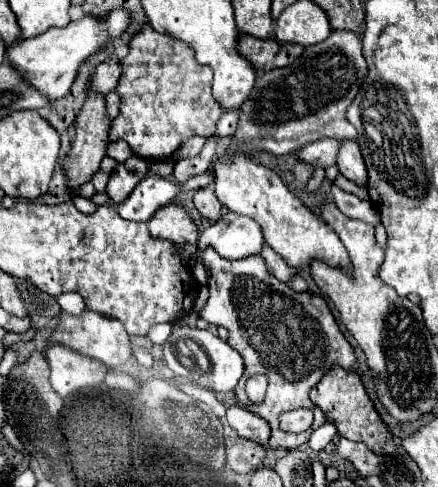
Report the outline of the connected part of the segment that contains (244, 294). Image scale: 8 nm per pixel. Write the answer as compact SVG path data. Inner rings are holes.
M214 248L202 250L202 264L208 272L208 290L210 296L200 310L200 318L210 324L228 328L228 344L244 358L244 374L236 386L236 398L254 414L268 420L272 426L270 448L272 450L290 450L300 444L306 444L310 434L326 422L322 410L310 402L308 392L314 384L322 380L326 370L334 364L340 364L346 370L352 370L356 354L348 340L342 336L326 300L312 292L294 292L288 284L276 280L260 256L248 256L242 260L220 258ZM252 374L268 376L268 390L260 404L250 402L244 390L244 382ZM296 408L310 408L314 412L314 424L302 434L290 434L280 428L280 414Z

